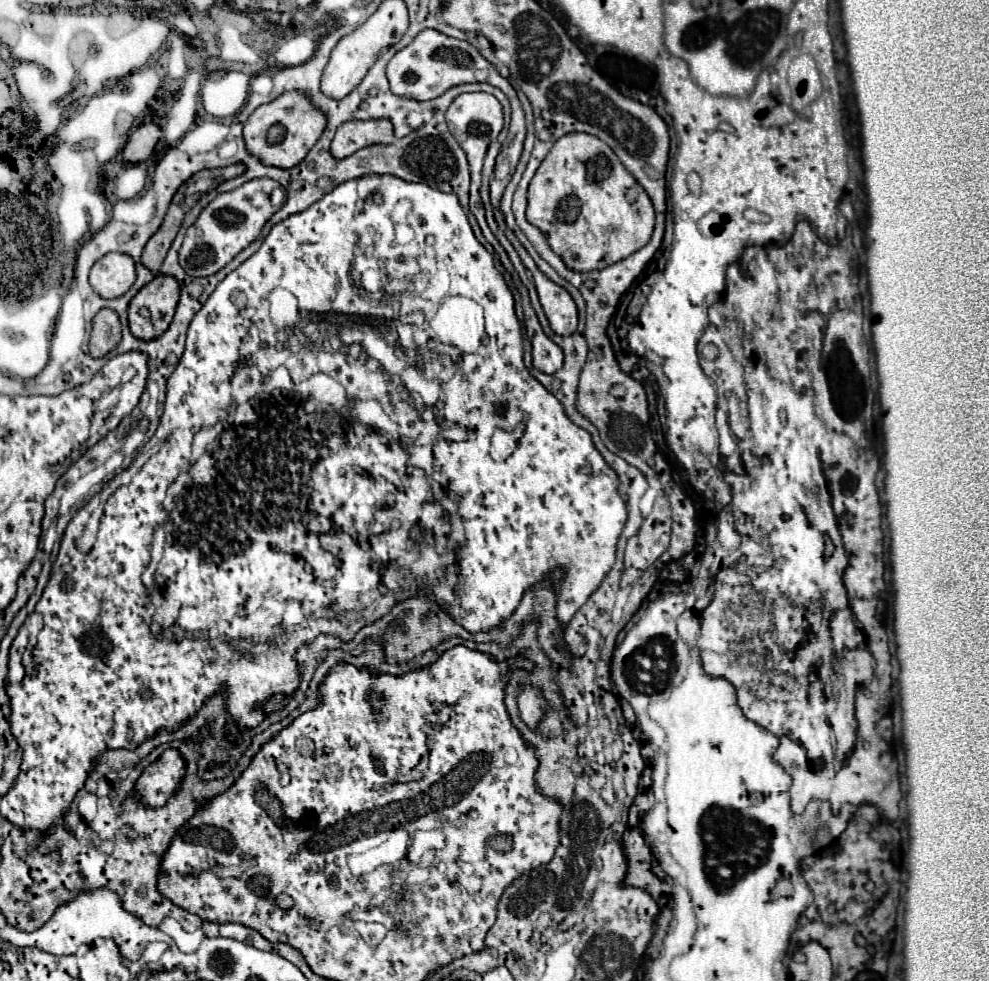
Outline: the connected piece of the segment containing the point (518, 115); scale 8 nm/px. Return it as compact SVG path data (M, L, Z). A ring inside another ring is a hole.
M427 28L421 30L415 40L405 46L403 50L399 50L391 62L387 64L387 78L391 84L391 90L397 96L405 96L405 98L415 98L415 100L431 100L437 98L441 94L445 94L451 86L457 84L465 84L465 82L487 82L497 86L511 102L511 128L509 132L527 132L527 124L525 124L525 112L521 108L521 102L517 98L515 88L509 84L507 78L503 78L497 68L485 60L481 56L481 52L463 40L457 38L449 38L445 34L441 34L439 30Z

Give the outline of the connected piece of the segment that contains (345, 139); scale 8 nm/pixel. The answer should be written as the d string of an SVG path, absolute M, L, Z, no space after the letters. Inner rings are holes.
M385 118L381 120L351 120L341 124L337 130L333 142L331 142L331 154L335 158L345 158L359 148L371 146L371 144L393 144L395 132L393 124Z

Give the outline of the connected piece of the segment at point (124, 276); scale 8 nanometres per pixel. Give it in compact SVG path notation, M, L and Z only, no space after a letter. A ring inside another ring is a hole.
M109 252L93 264L89 282L103 298L117 298L133 286L135 276L135 260L129 254Z

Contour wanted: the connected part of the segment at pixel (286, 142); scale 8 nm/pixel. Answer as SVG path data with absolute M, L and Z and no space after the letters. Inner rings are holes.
M283 92L279 98L275 98L269 104L259 106L249 116L249 120L243 128L243 136L245 136L247 150L251 154L259 156L263 164L271 164L271 166L279 166L279 168L291 168L305 158L305 154L311 150L311 146L323 134L325 126L327 126L325 114L319 108L313 108L313 102L309 100L309 96L305 96L305 92ZM277 122L281 122L287 128L287 134L285 134L283 142L267 144L267 130Z

